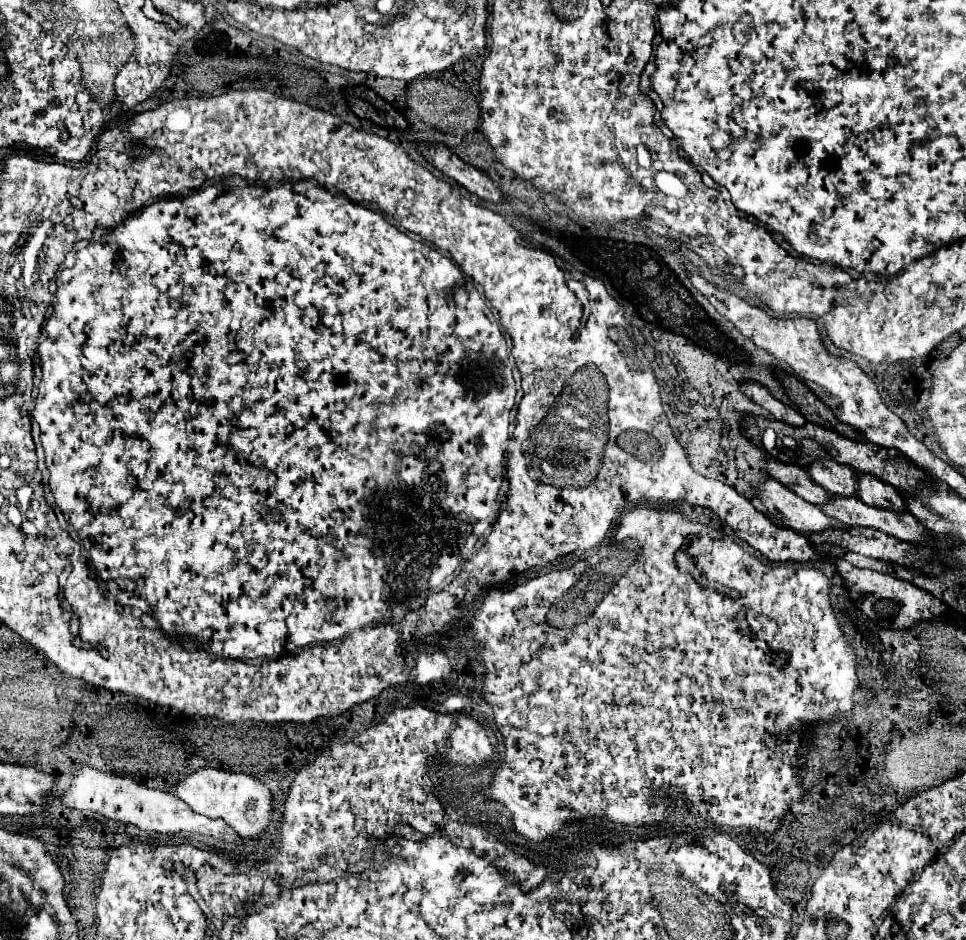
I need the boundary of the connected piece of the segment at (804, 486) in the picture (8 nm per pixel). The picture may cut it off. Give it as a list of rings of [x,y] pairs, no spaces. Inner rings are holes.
[[[769,460],[767,464],[767,472],[779,480],[781,484],[785,484],[787,488],[791,488],[797,496],[801,496],[803,500],[811,502],[811,504],[823,504],[823,500],[835,500],[833,494],[829,494],[825,488],[821,488],[819,484],[815,484],[811,480],[811,476],[805,472],[805,468],[797,466],[797,464],[783,464],[779,460]]]

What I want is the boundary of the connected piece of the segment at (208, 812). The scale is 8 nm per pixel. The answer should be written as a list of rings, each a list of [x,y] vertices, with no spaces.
[[[197,768],[189,776],[183,776],[183,780],[173,786],[171,794],[187,802],[195,812],[227,822],[241,838],[257,838],[269,822],[271,792],[261,780],[249,774],[237,774],[219,768]]]

